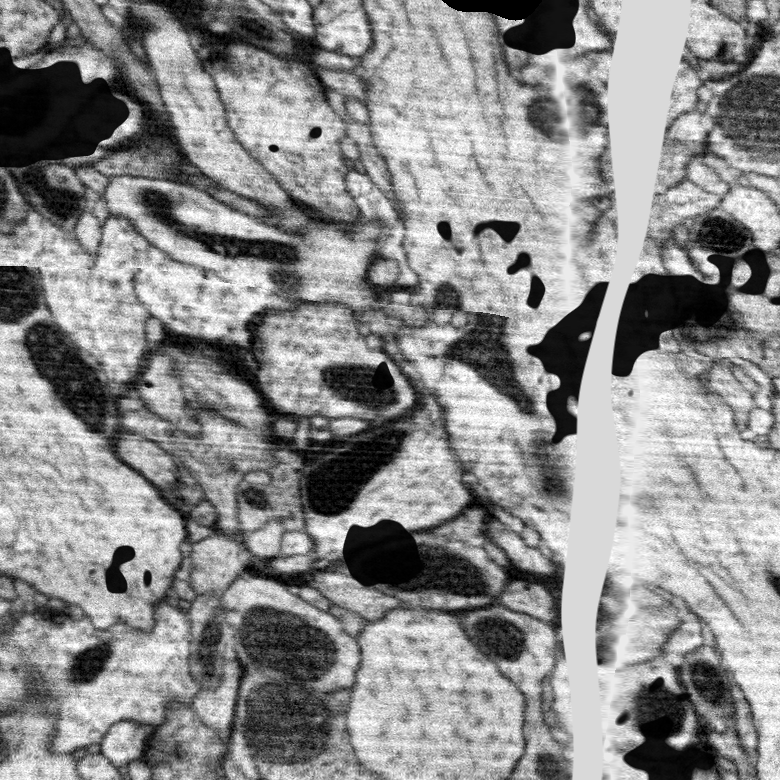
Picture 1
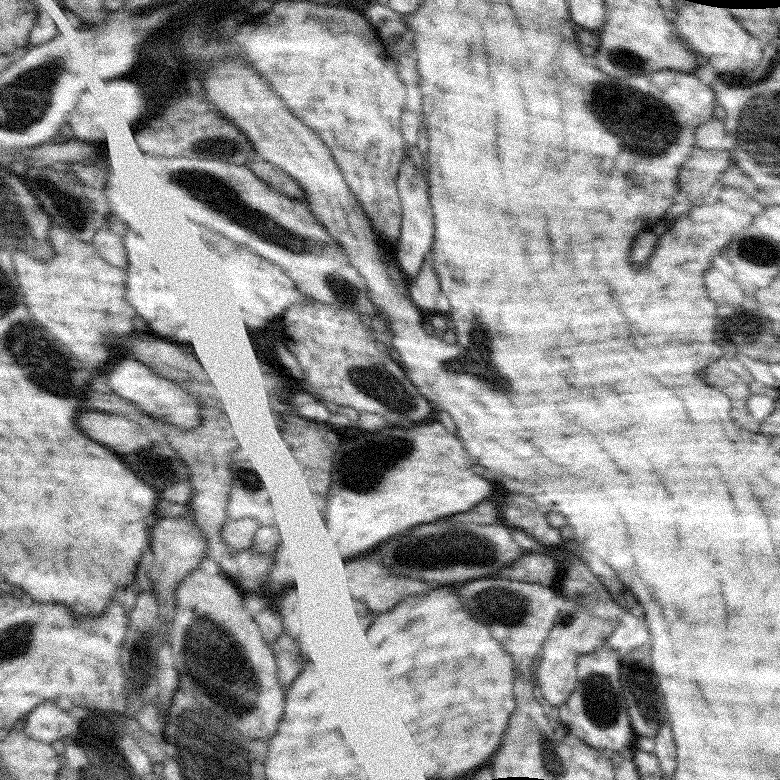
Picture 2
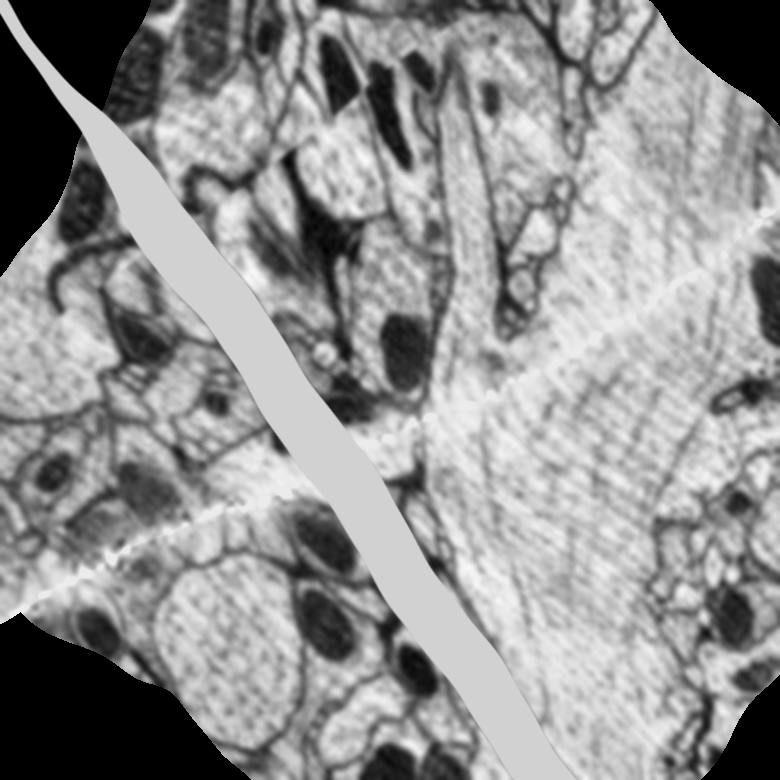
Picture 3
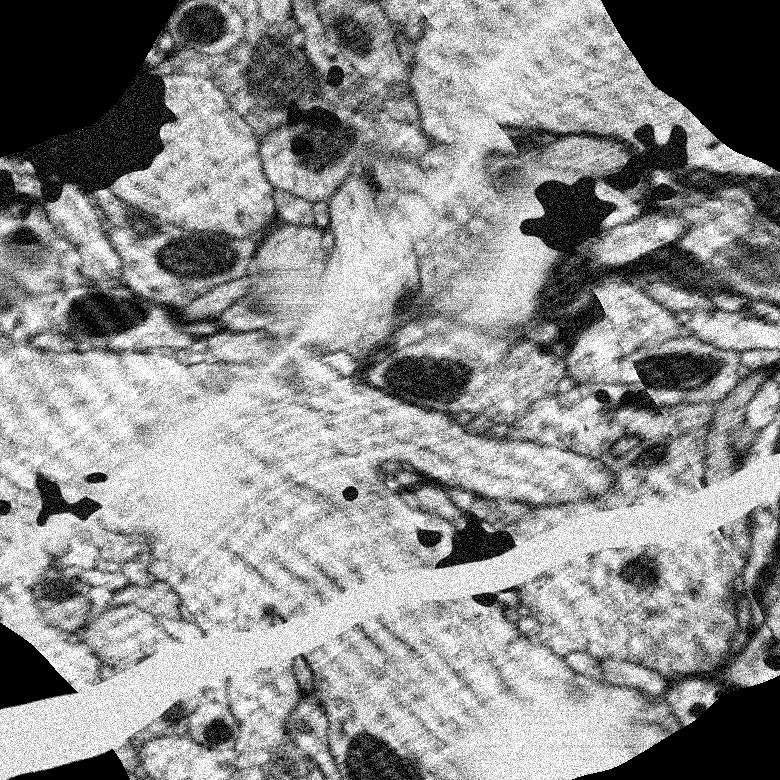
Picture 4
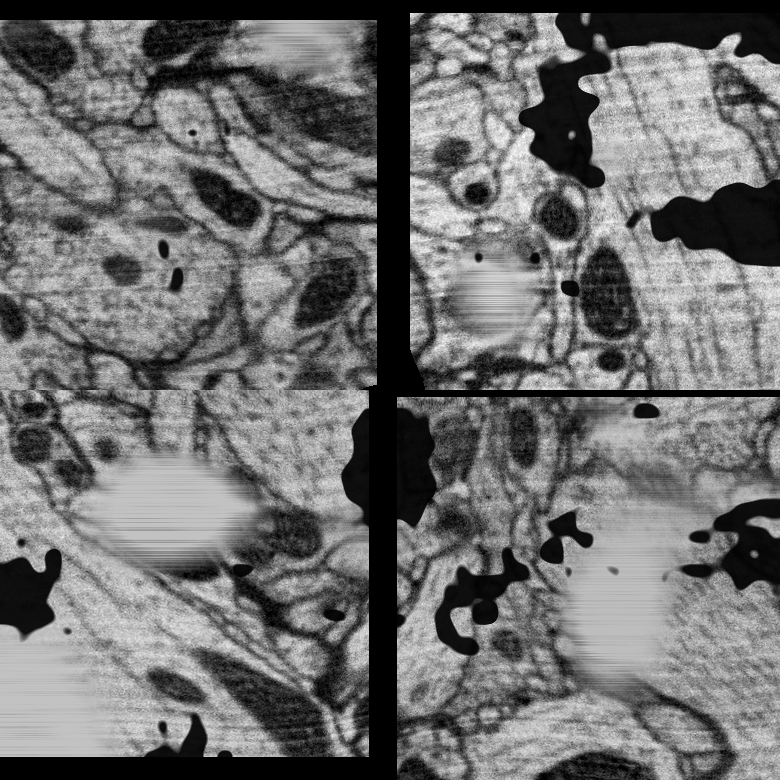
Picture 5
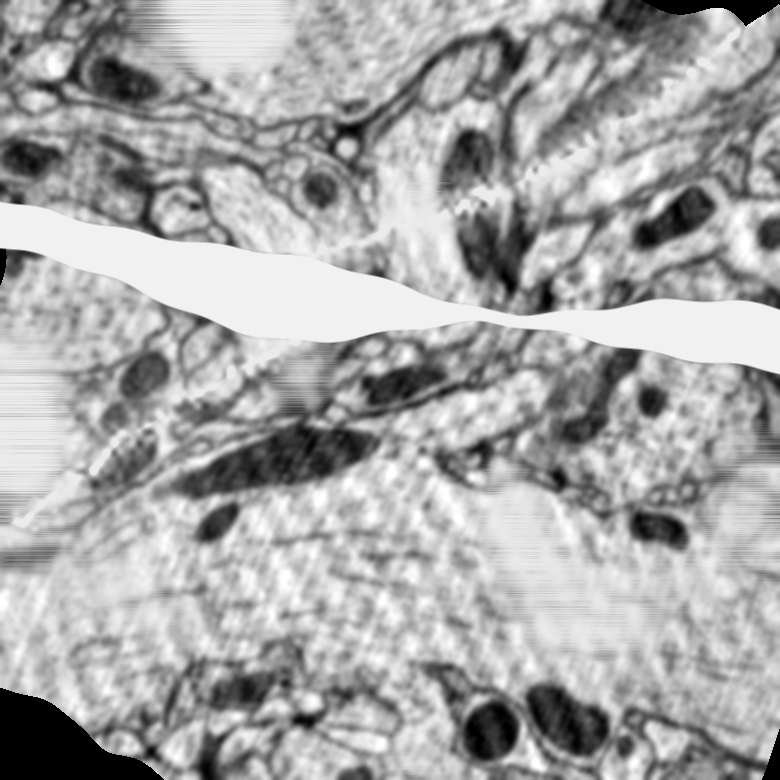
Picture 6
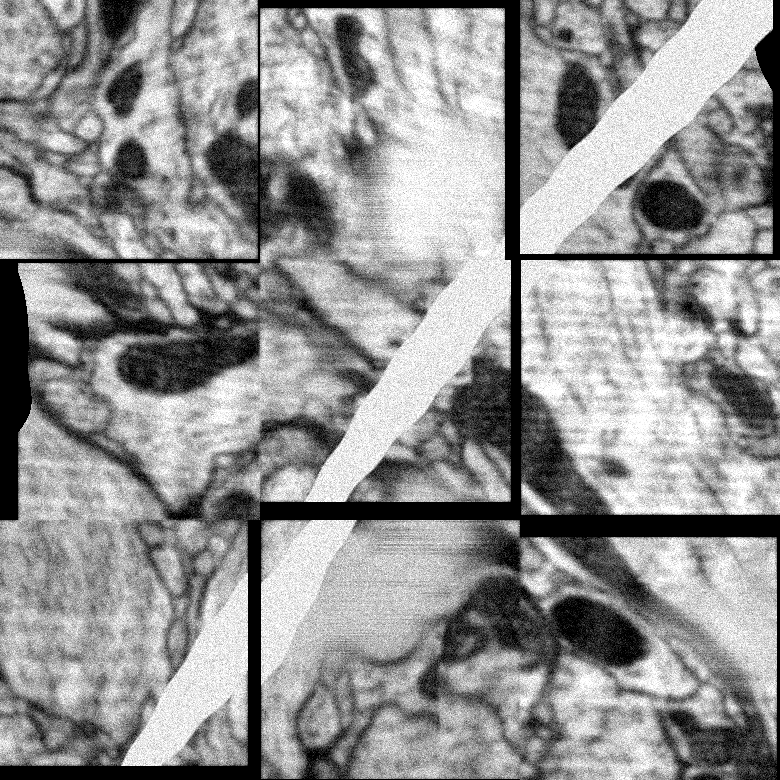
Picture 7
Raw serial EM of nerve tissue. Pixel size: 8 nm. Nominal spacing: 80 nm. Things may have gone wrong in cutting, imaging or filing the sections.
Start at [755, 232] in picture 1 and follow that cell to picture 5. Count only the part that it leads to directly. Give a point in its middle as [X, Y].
[424, 201]

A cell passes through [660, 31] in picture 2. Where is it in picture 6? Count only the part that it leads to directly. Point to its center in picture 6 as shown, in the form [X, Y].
[626, 761]

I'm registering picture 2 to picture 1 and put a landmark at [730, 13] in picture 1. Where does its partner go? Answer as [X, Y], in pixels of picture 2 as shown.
[749, 27]

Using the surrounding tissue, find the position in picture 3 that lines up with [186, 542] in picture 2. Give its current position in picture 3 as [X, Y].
[140, 408]

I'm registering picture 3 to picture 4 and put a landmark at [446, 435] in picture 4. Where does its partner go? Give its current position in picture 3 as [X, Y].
[455, 304]

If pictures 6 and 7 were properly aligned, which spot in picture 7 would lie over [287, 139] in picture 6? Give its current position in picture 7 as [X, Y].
[176, 554]

